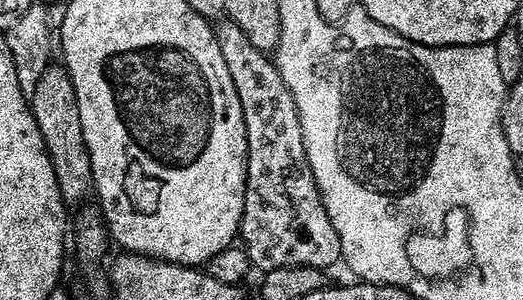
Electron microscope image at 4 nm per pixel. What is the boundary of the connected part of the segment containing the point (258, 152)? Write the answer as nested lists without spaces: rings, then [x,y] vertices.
[[[222,20],[222,23],[217,23],[216,33],[224,64],[228,64],[228,76],[232,76],[232,84],[236,84],[236,96],[240,96],[240,108],[244,112],[244,132],[248,148],[240,242],[250,258],[251,267],[258,269],[259,266],[262,272],[290,267],[329,271],[329,266],[334,266],[337,262],[339,265],[342,258],[340,236],[336,236],[336,228],[332,228],[332,220],[328,220],[328,212],[312,176],[312,168],[304,152],[304,136],[300,132],[300,120],[296,104],[292,100],[292,92],[288,92],[278,67],[263,51],[249,43],[248,36],[244,36],[244,32],[235,22]]]

